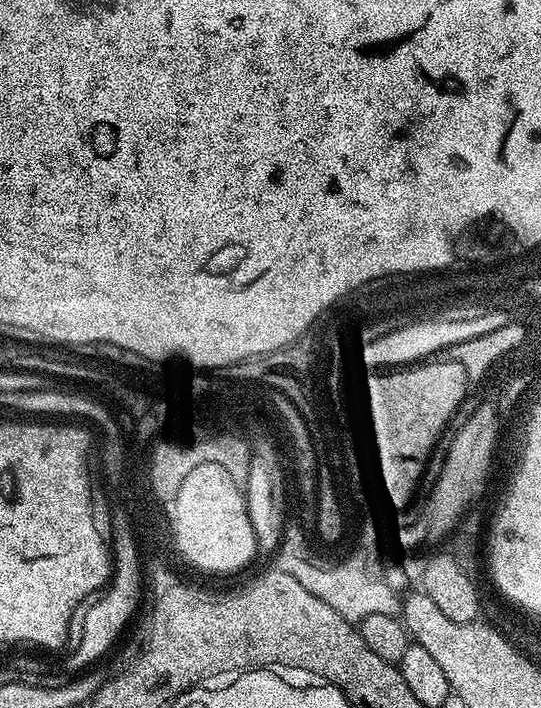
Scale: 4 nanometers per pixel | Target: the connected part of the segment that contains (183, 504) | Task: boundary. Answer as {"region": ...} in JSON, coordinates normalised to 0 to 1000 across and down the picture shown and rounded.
{"region":[[[399,655],[362,658],[351,665],[329,692],[322,757],[329,760],[329,773],[340,774],[360,797],[377,797],[377,802],[433,802],[444,808],[477,785],[477,775],[453,696],[421,665],[420,660]]]}

